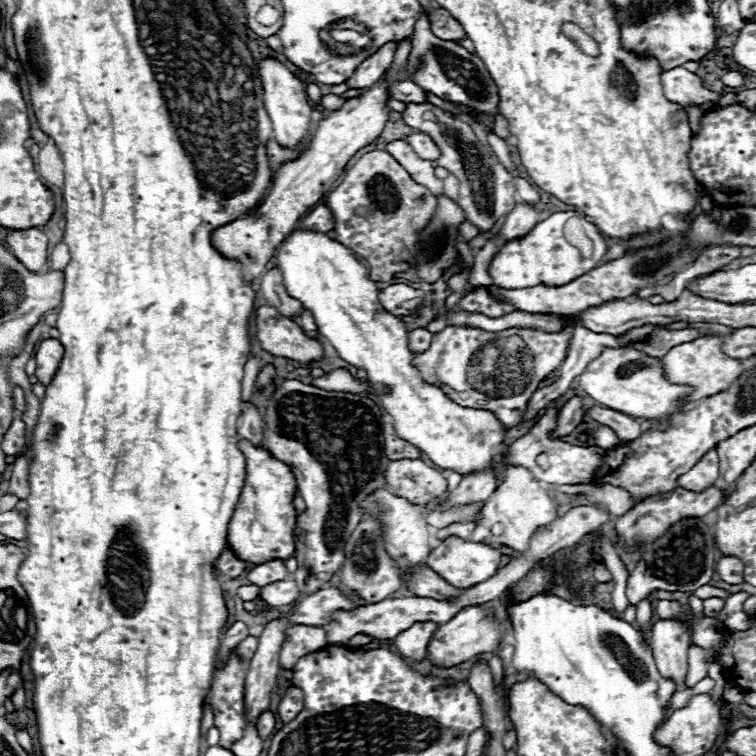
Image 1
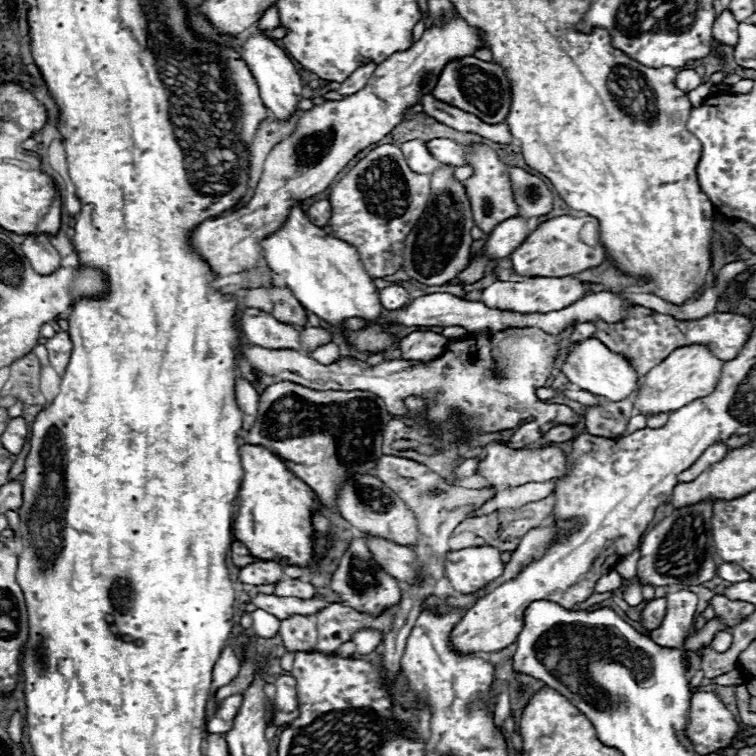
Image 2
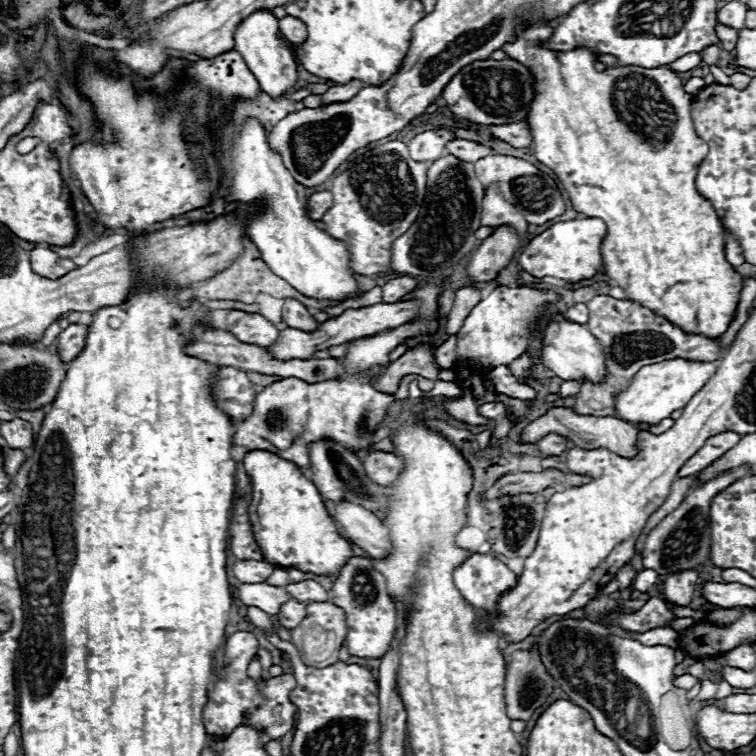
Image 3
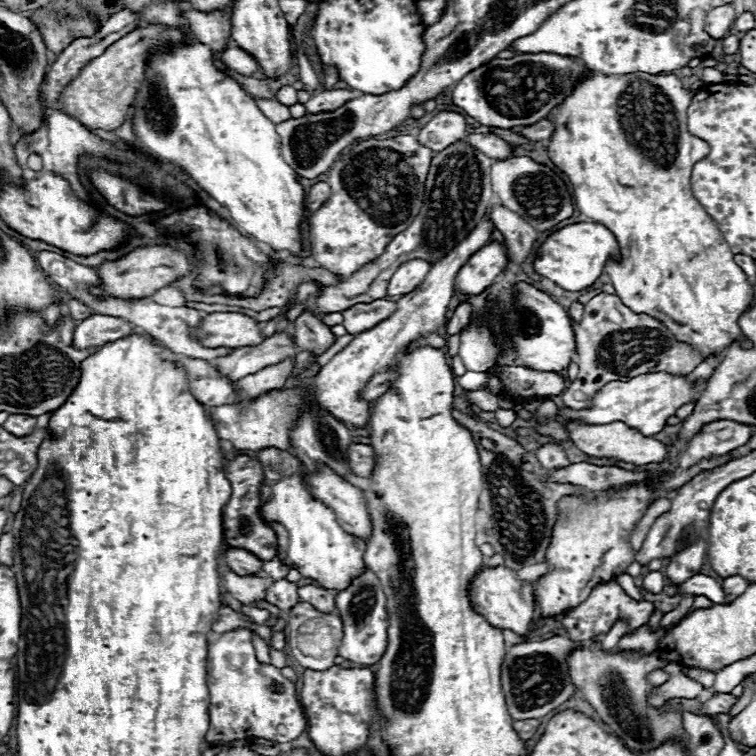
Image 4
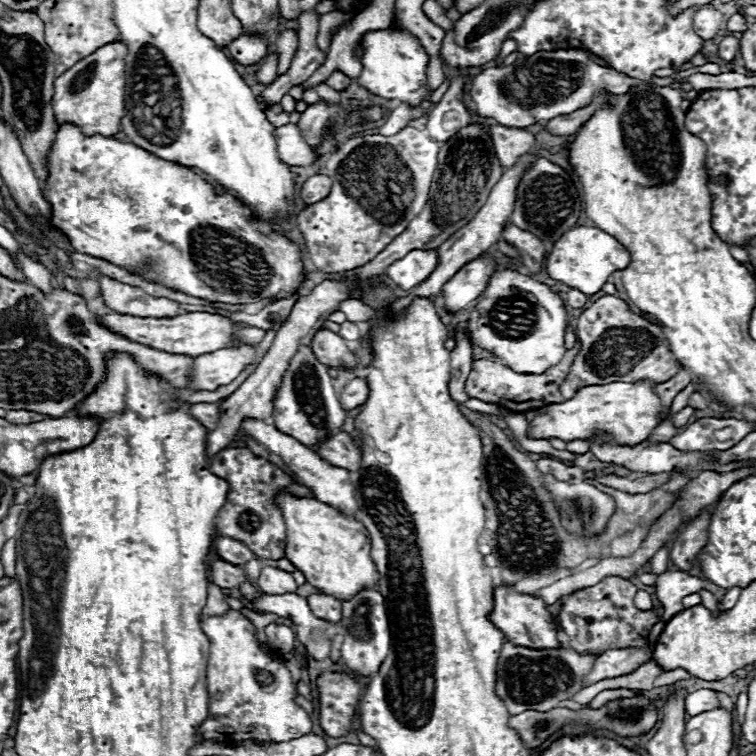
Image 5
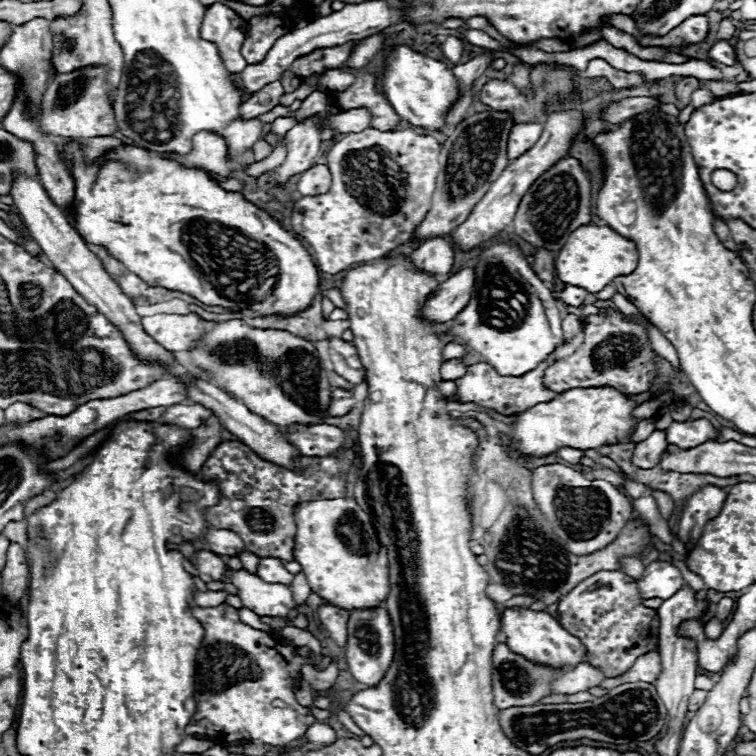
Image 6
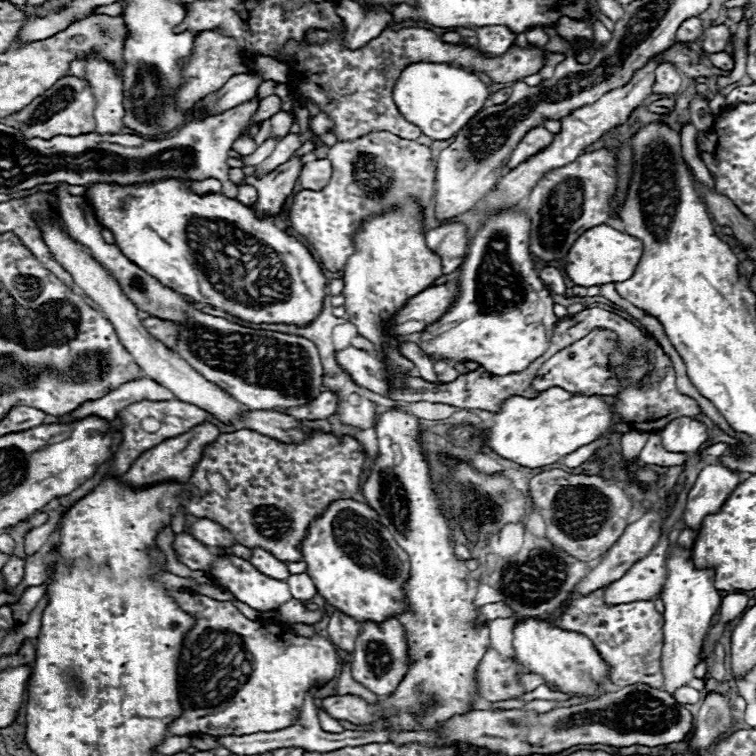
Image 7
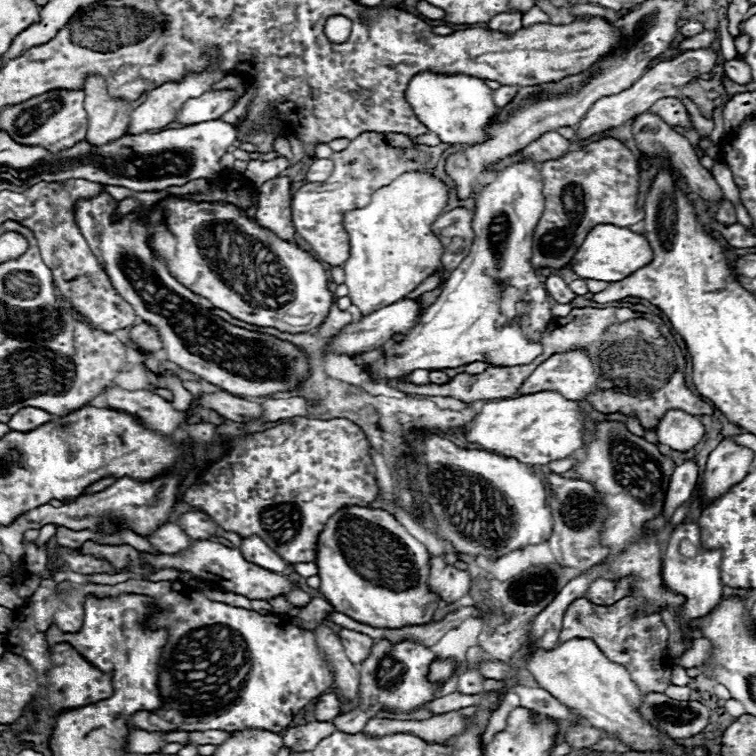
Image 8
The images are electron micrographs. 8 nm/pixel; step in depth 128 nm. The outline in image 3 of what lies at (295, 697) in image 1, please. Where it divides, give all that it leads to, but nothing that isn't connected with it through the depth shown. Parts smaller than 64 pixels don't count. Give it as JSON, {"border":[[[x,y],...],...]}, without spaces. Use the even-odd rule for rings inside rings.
{"border":[[[234,632],[224,642],[224,668],[220,670],[214,690],[208,696],[204,708],[204,726],[208,734],[228,736],[244,720],[256,730],[266,730],[270,738],[280,738],[294,728],[296,706],[290,702],[290,692],[296,688],[296,678],[292,674],[272,678],[268,682],[254,682],[248,678],[246,668],[258,652],[258,640],[252,632]]]}

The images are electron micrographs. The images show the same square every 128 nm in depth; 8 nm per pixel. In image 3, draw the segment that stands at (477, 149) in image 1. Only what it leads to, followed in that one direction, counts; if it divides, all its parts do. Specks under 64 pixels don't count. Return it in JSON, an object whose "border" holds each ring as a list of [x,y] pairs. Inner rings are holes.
{"border":[[[490,184],[484,188],[484,200],[482,200],[482,226],[514,226],[518,230],[518,234],[526,232],[526,220],[524,216],[504,198],[498,194],[496,184]]]}

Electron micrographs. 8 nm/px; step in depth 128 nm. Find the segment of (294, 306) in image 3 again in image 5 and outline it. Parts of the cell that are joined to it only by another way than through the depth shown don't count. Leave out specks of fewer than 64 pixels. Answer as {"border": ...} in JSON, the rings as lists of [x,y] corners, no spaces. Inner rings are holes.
{"border":[[[320,328],[314,334],[310,348],[312,348],[312,354],[316,356],[316,360],[326,366],[332,366],[332,368],[338,368],[340,364],[356,366],[356,358],[346,348],[346,342],[338,334],[334,334],[326,328]]]}

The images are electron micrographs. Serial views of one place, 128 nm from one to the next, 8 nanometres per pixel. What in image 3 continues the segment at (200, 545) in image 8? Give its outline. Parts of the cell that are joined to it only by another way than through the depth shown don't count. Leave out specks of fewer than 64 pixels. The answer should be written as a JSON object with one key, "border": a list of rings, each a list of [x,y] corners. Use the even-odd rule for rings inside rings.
{"border":[[[312,602],[306,606],[306,620],[302,620],[302,626],[298,626],[292,632],[294,644],[300,648],[300,658],[310,666],[328,666],[338,660],[338,646],[346,640],[348,626],[346,626],[346,614],[342,608],[338,608],[332,602]]]}

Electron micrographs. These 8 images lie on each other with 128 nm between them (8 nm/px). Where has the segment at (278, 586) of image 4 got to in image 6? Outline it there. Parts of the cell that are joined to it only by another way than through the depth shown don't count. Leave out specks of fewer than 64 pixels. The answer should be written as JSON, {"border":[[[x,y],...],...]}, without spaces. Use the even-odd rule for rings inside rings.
{"border":[[[262,558],[256,574],[264,582],[278,582],[278,584],[284,584],[284,586],[290,586],[292,580],[294,580],[294,574],[290,574],[284,568],[282,560],[278,560],[278,558]]]}

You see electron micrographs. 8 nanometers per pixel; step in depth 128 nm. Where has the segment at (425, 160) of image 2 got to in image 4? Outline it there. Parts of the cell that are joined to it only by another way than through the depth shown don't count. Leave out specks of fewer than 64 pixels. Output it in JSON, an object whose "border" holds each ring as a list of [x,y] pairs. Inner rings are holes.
{"border":[[[456,112],[436,114],[418,134],[418,144],[440,152],[446,146],[462,140],[466,136],[466,120]]]}

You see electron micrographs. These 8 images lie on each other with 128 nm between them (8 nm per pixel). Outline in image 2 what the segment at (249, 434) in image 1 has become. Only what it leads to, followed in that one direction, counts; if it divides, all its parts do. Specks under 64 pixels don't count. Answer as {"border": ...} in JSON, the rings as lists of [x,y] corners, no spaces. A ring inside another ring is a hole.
{"border":[[[244,378],[236,380],[236,402],[238,402],[240,410],[244,412],[244,426],[242,428],[250,430],[254,426],[254,418],[258,412],[258,392]]]}

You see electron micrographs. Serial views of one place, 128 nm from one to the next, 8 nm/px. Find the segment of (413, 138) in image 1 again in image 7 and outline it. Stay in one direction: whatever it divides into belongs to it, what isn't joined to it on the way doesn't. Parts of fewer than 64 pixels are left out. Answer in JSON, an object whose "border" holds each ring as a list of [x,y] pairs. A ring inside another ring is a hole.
{"border":[[[536,126],[536,128],[528,130],[524,134],[524,138],[518,142],[518,146],[514,148],[514,152],[510,156],[510,162],[508,162],[508,168],[518,166],[526,158],[534,156],[538,150],[542,150],[544,146],[548,146],[550,142],[552,142],[552,134],[544,126]]]}

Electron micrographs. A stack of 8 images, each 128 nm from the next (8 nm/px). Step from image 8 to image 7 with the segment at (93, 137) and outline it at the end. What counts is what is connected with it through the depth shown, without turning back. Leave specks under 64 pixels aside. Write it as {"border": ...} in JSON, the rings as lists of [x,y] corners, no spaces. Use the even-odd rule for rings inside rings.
{"border":[[[86,56],[84,60],[70,62],[70,74],[84,78],[96,96],[94,120],[98,134],[122,134],[122,78],[116,74],[116,66],[100,56]]]}

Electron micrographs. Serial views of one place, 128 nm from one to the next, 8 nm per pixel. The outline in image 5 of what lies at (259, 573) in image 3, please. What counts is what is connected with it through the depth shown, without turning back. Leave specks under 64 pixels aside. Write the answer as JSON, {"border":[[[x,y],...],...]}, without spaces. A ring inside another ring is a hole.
{"border":[[[220,536],[214,540],[214,548],[216,548],[216,554],[224,560],[224,562],[230,562],[234,566],[244,566],[246,562],[250,562],[252,558],[256,558],[242,542],[238,540],[232,540],[232,538],[226,538],[226,536]]]}

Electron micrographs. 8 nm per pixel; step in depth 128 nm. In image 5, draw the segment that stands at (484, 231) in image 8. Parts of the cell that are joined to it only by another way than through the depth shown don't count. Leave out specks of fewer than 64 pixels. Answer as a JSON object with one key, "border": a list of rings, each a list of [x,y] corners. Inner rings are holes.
{"border":[[[502,270],[494,272],[490,286],[486,286],[470,312],[468,330],[478,346],[496,354],[514,372],[544,374],[548,368],[556,366],[566,352],[564,334],[568,324],[566,304],[556,292],[516,270]]]}

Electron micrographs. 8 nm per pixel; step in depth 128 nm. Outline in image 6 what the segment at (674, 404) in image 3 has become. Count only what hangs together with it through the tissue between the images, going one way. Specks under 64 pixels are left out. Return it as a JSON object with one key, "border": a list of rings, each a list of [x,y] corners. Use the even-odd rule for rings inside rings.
{"border":[[[612,386],[568,390],[564,394],[558,394],[550,402],[542,402],[526,412],[516,414],[518,422],[512,428],[510,442],[516,450],[534,456],[552,454],[560,446],[588,450],[588,448],[612,446],[612,444],[630,444],[630,442],[638,444],[654,432],[654,420],[642,420],[632,416],[634,406],[636,400],[618,392]]]}

